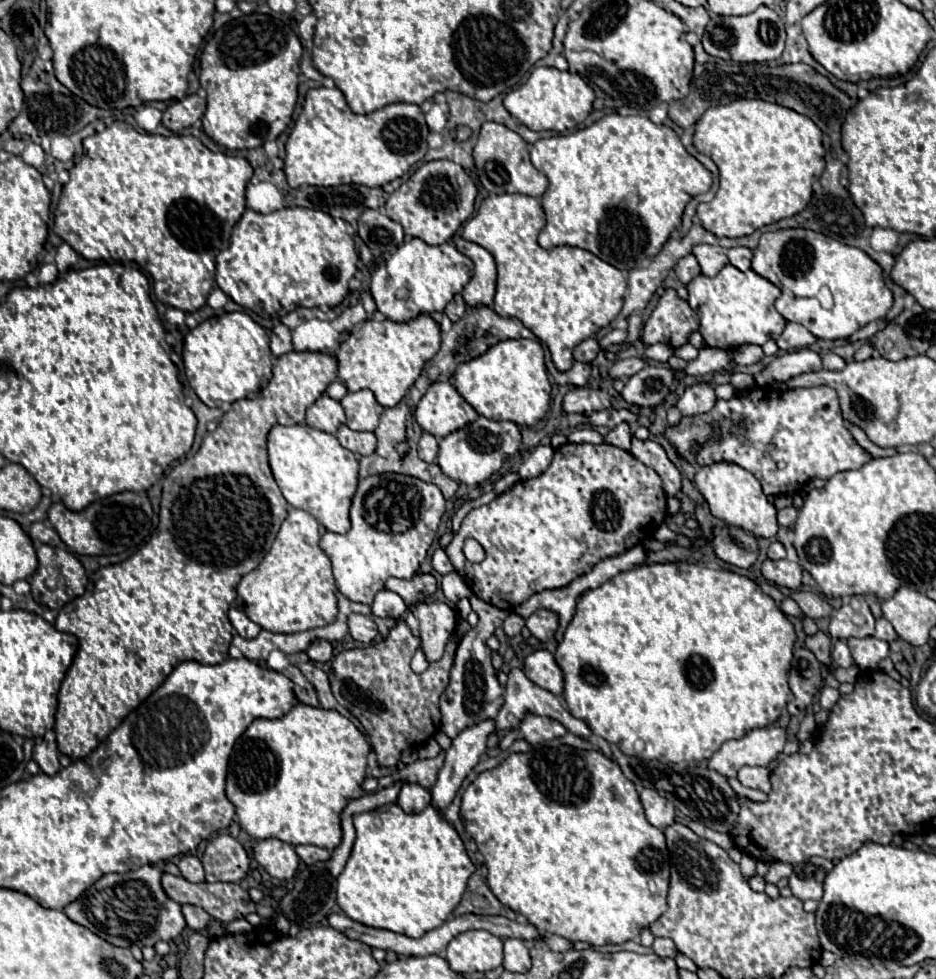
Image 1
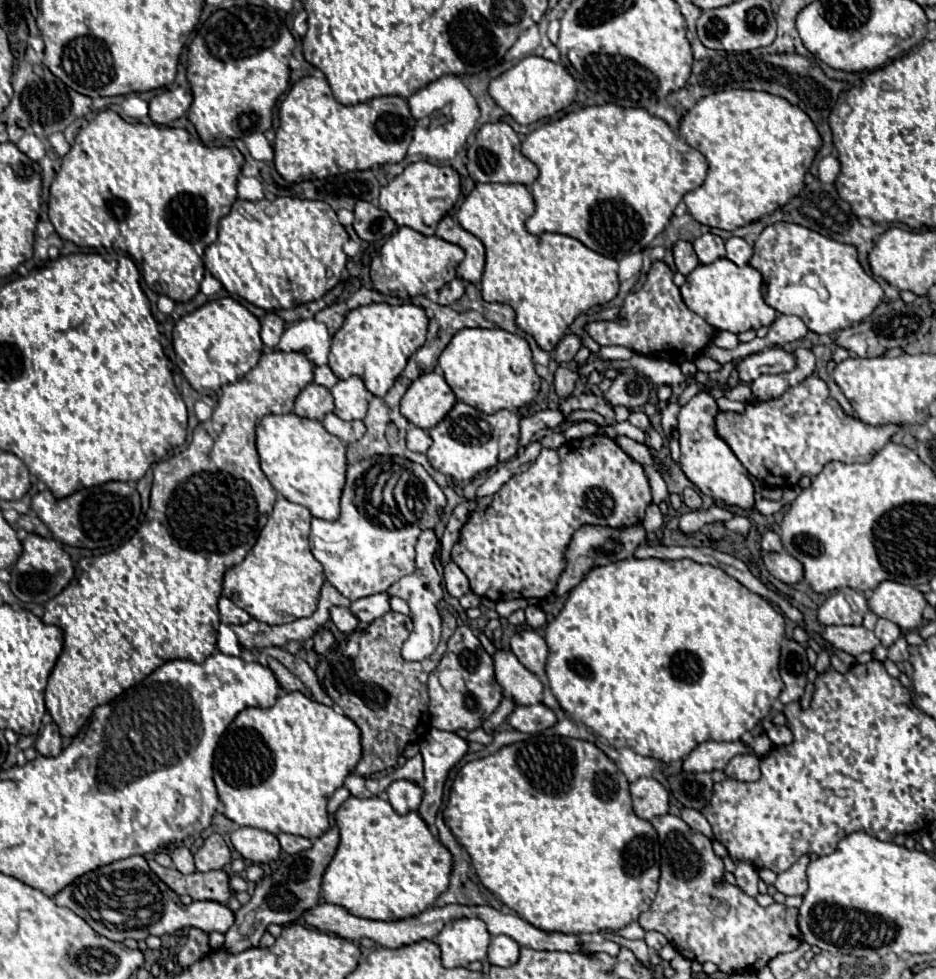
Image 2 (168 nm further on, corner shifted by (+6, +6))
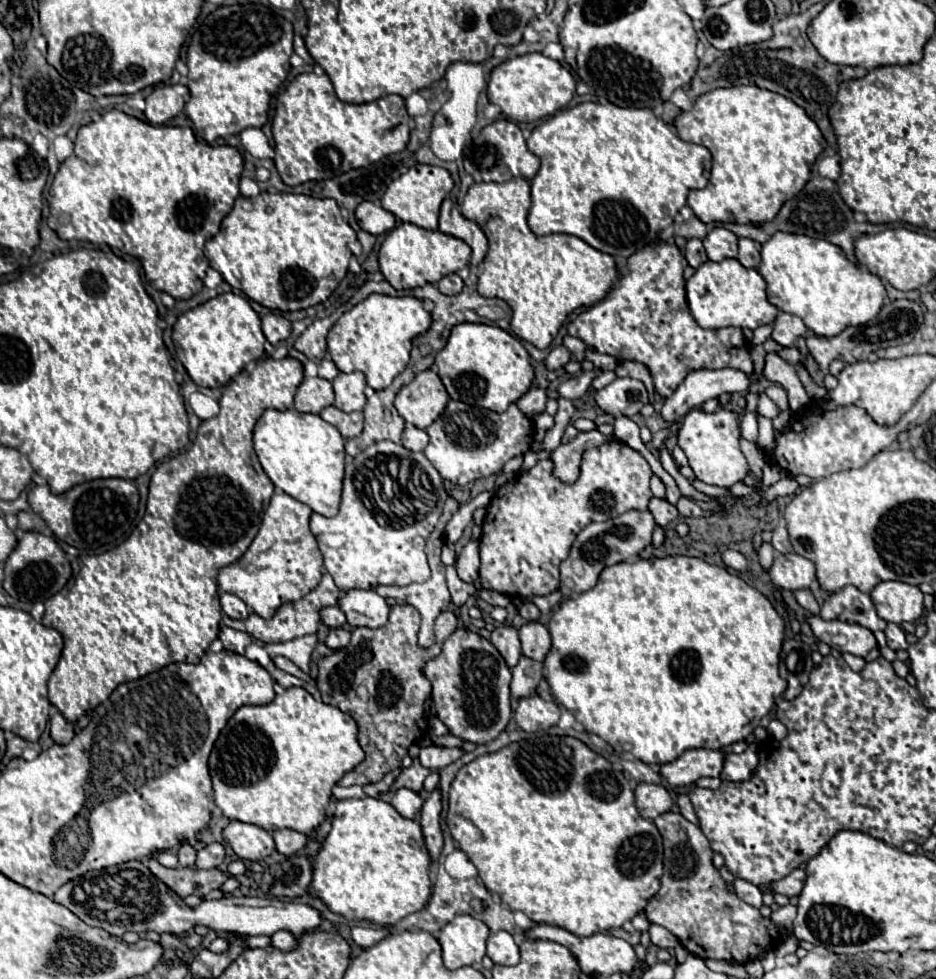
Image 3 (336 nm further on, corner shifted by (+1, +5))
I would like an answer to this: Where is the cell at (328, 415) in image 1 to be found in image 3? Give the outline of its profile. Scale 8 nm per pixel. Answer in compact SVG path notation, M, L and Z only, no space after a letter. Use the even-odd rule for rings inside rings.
M305 378L295 394L295 408L299 412L319 414L323 408L333 406L335 394L329 380L323 378Z

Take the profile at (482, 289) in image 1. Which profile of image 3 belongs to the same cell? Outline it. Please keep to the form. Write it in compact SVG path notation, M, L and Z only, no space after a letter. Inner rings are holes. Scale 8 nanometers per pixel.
M447 198L441 204L439 230L443 234L455 236L455 238L459 238L459 240L463 240L463 242L467 242L471 246L471 250L473 250L471 264L473 266L479 266L483 262L483 258L487 254L487 238L485 238L483 230L475 222L463 218L463 214L459 212L457 204L451 198Z

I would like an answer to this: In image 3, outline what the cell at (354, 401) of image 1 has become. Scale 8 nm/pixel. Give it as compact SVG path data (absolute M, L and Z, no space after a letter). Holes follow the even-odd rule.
M339 372L339 376L333 380L333 388L335 388L335 402L333 402L335 408L343 412L361 412L365 408L367 382L363 372L351 372L351 374Z

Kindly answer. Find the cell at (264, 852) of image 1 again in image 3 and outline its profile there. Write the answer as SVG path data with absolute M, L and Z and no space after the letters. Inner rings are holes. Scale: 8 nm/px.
M237 820L229 822L229 826L223 830L223 836L229 840L231 848L241 860L259 862L275 852L273 836L255 824L245 824Z

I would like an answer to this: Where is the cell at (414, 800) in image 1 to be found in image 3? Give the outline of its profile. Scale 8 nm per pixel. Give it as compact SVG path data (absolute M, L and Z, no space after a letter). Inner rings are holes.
M399 788L393 798L391 798L393 808L403 816L403 818L411 818L411 820L419 820L421 818L421 806L423 806L423 798L409 790L409 788Z

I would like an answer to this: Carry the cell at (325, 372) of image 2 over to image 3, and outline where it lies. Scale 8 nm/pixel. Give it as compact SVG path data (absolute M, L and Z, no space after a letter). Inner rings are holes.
M325 356L325 358L321 360L321 364L319 364L319 376L331 382L331 380L333 380L333 378L335 378L337 374L339 374L339 370L337 370L337 366L333 364L333 360L331 360L329 356Z

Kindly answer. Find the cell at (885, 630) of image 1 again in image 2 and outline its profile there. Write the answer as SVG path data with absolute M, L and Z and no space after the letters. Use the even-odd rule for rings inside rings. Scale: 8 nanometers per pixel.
M878 619L874 627L874 635L880 639L884 647L890 647L900 637L900 627L888 619Z

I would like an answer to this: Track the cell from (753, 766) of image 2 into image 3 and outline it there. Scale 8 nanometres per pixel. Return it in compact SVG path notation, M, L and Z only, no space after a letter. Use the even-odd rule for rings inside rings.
M749 744L749 748L745 752L741 752L741 754L727 754L725 756L725 766L723 766L721 780L747 782L747 780L751 780L757 764L759 764L757 746Z

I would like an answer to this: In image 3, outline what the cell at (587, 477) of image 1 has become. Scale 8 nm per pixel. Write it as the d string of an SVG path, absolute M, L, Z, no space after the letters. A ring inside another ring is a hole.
M609 440L601 446L589 448L581 456L581 472L579 478L573 484L561 482L553 474L553 460L543 458L539 460L531 470L517 474L511 478L511 482L503 484L491 498L487 506L485 520L481 524L483 534L479 540L479 552L481 552L481 570L479 580L485 590L495 590L499 594L505 594L509 598L513 596L545 596L559 588L559 564L567 558L569 548L579 534L581 528L585 528L589 522L603 522L613 520L629 510L647 510L649 500L653 498L649 480L653 472L647 460L623 444L621 440Z

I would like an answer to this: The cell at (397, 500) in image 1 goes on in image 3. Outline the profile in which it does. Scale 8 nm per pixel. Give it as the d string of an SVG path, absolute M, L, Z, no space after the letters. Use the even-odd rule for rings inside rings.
M377 442L363 454L347 458L343 500L335 518L311 514L311 532L317 538L319 550L325 558L325 568L333 576L339 590L371 590L375 586L407 586L411 582L425 582L429 578L429 564L425 558L425 540L443 514L447 492L443 478L431 466L423 452L411 452L393 442Z

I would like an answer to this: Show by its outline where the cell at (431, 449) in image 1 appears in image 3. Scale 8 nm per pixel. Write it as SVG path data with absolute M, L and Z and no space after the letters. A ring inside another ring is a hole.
M407 424L405 426L405 432L403 432L403 446L413 450L413 452L423 452L429 444L429 436L425 430L421 428L415 428L413 424Z

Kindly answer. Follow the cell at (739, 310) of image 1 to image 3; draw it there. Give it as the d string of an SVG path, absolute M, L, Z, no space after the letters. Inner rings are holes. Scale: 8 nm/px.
M737 260L705 262L687 280L685 292L687 292L689 310L701 328L735 326L735 328L755 330L763 324L771 324L779 314L779 310L767 300L763 276L757 270L741 266Z

